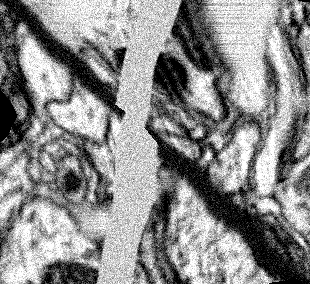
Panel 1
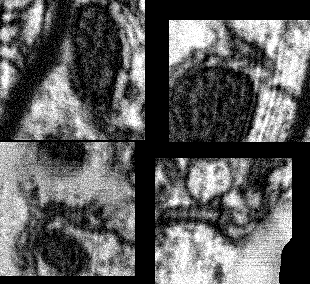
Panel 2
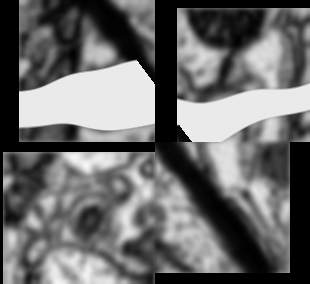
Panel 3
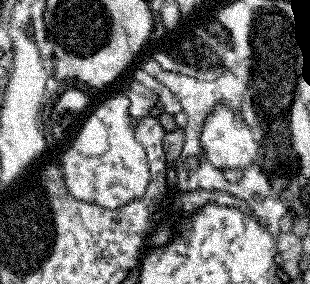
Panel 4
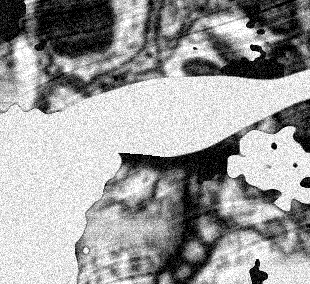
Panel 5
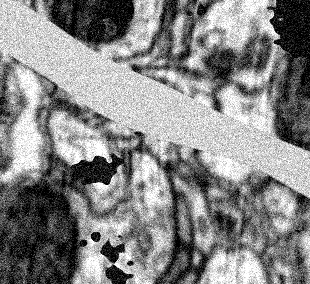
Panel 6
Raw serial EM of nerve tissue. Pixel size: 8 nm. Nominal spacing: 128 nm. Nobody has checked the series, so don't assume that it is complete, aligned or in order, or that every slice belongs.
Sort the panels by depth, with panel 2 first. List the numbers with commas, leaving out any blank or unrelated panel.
2, 4, 5, 6, 3, 1

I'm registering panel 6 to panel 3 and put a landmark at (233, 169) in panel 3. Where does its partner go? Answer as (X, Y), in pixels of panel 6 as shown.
(27, 156)

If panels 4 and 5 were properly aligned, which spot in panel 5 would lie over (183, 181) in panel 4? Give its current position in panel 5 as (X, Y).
(204, 190)

